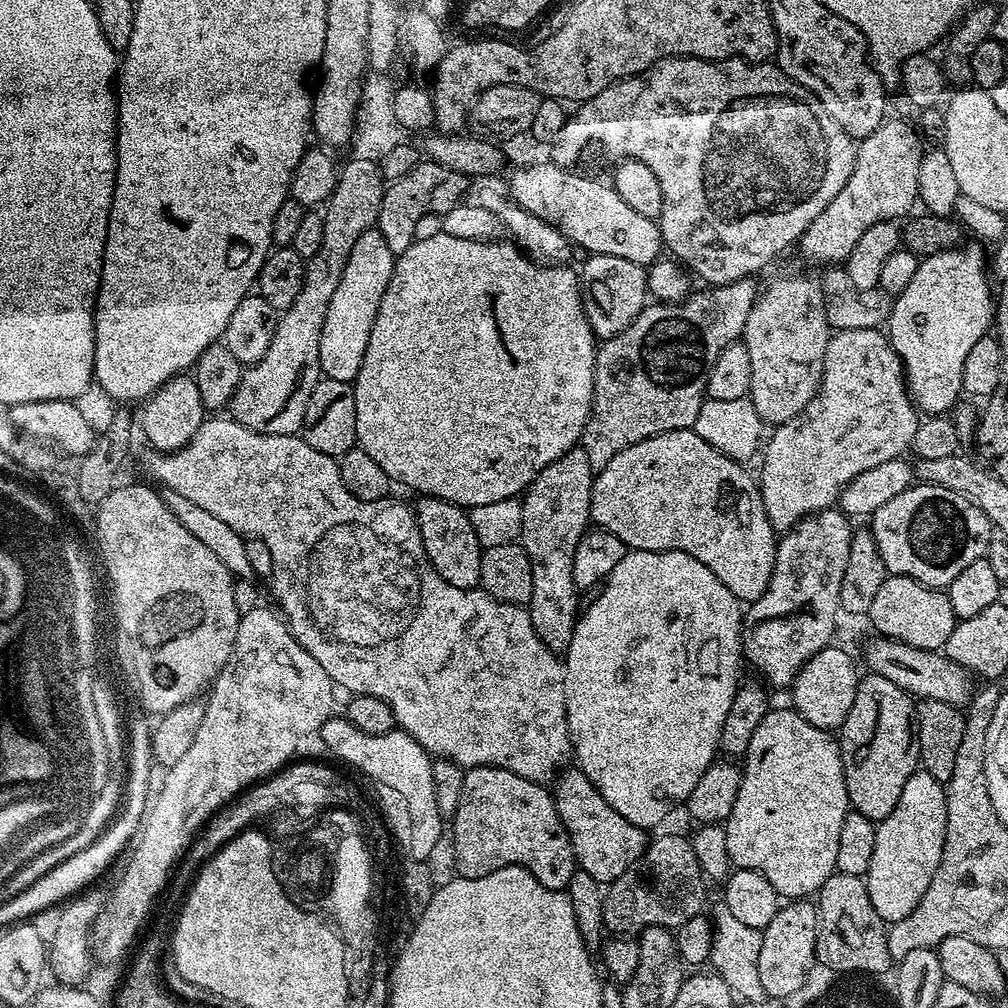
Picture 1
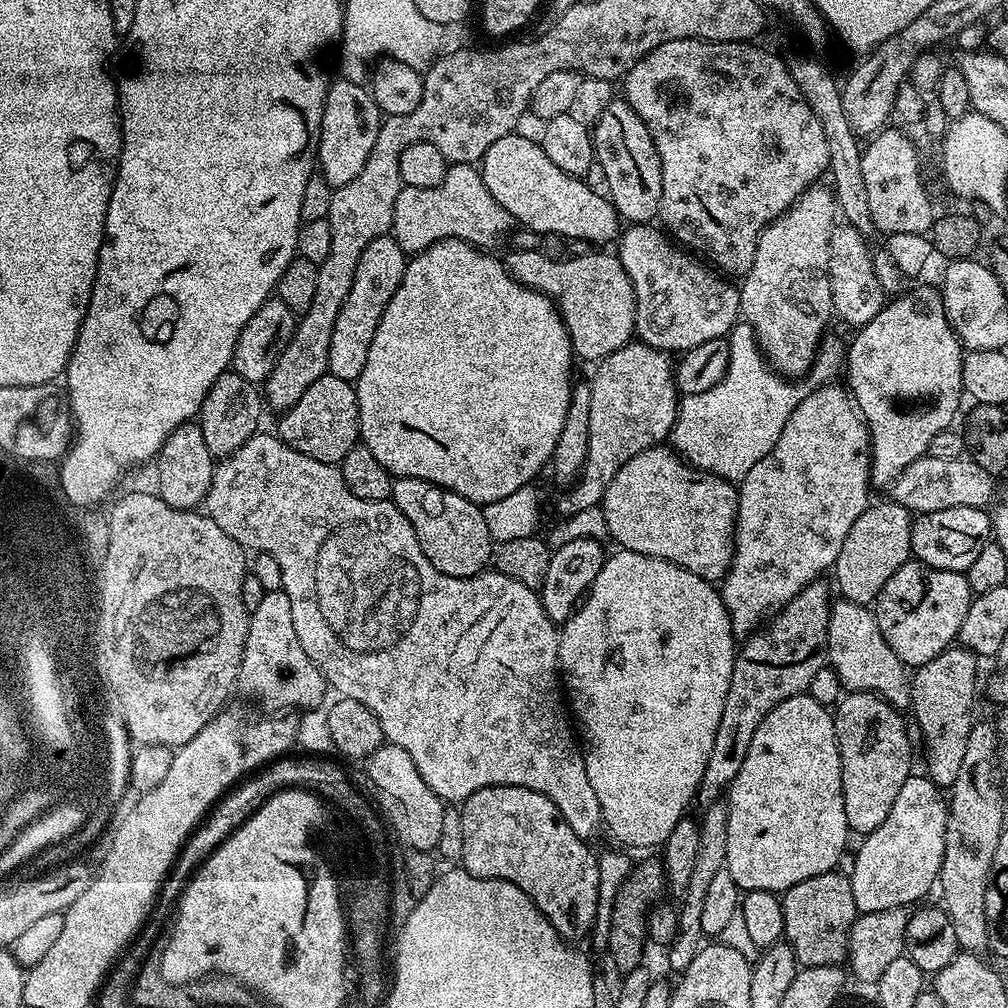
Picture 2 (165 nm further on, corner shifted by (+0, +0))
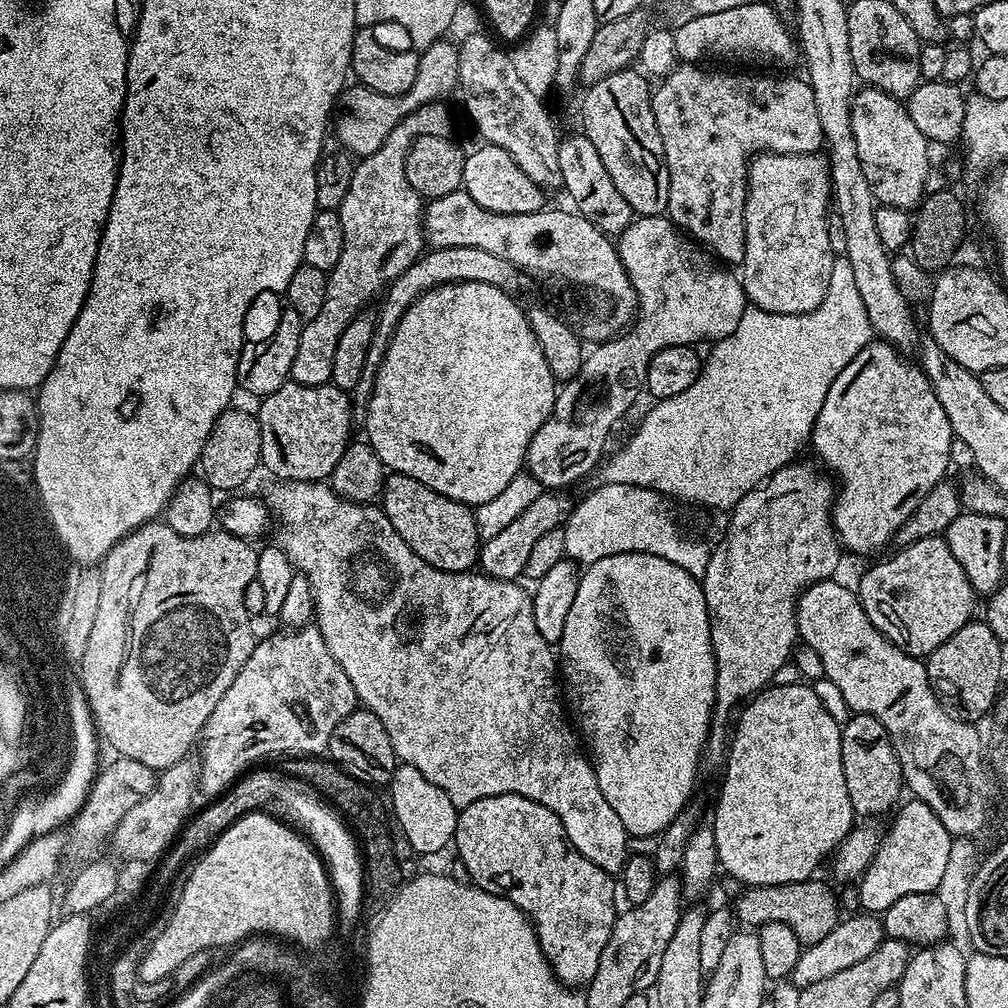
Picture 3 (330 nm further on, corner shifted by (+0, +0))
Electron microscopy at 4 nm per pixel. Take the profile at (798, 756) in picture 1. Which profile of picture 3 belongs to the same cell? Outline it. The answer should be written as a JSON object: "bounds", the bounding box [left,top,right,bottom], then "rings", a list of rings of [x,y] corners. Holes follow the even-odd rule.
{"bounds":[710,682,854,888],"rings":[[[804,682],[780,683],[755,693],[739,709],[722,769],[724,781],[716,800],[716,817],[710,820],[719,867],[741,880],[741,885],[753,888],[813,879],[816,867],[835,853],[854,827],[846,774],[842,770],[841,721],[832,717],[823,698],[812,689],[815,687]]]}

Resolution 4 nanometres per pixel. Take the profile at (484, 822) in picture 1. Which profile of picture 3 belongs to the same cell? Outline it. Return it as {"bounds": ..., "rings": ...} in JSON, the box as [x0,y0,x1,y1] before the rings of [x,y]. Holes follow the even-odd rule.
{"bounds":[454,792,618,989],"rings":[[[513,792],[498,794],[490,798],[478,798],[478,802],[470,802],[464,808],[459,809],[456,818],[454,847],[457,857],[460,857],[470,872],[471,883],[495,896],[505,896],[507,900],[514,902],[514,906],[518,906],[518,910],[522,910],[524,915],[532,921],[532,927],[536,930],[542,954],[552,965],[556,977],[562,983],[567,984],[569,988],[579,989],[581,986],[588,985],[594,978],[594,974],[598,974],[598,958],[602,958],[602,950],[606,950],[606,942],[610,942],[610,930],[614,930],[614,922],[618,915],[618,907],[616,908],[618,884],[610,873],[594,866],[594,862],[590,862],[590,858],[586,858],[582,854],[578,854],[578,850],[574,850],[574,846],[566,838],[566,830],[558,818],[558,814],[554,814],[554,810],[546,810],[546,806],[542,806],[542,802],[534,802],[522,794],[514,794]]]}

